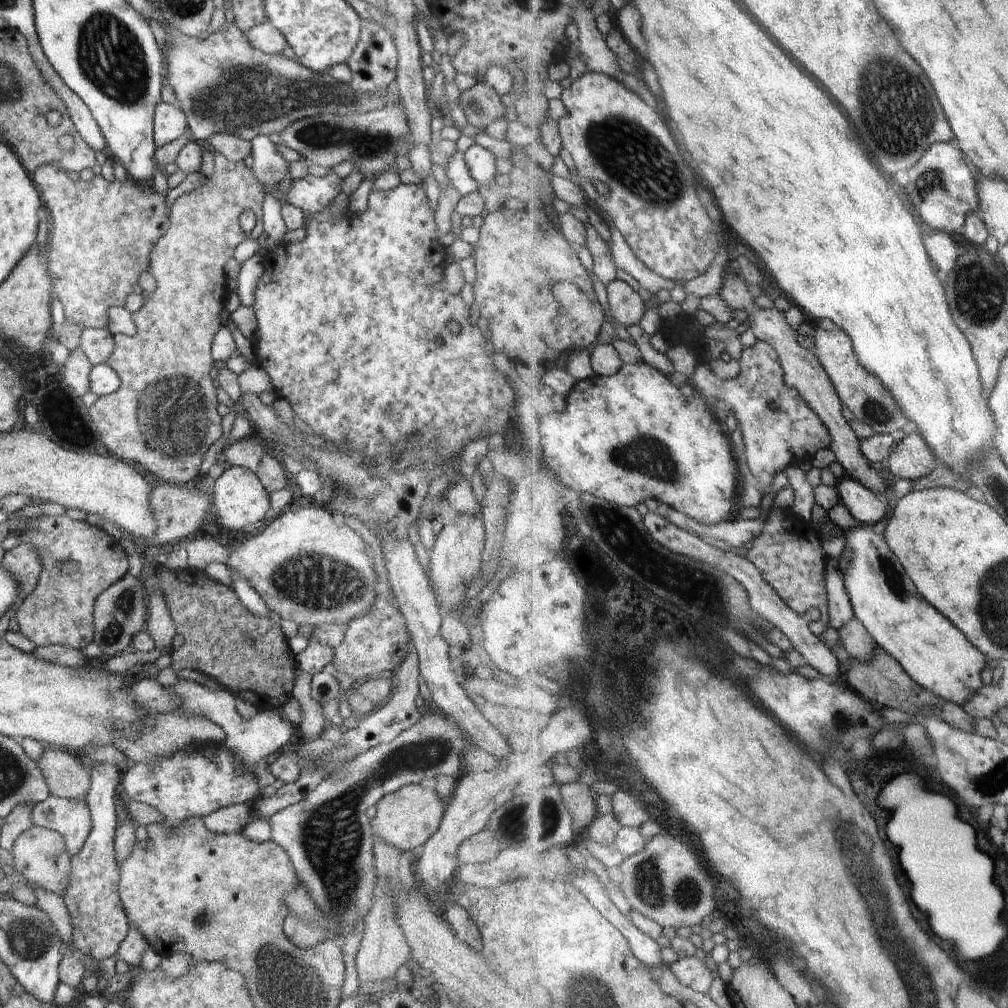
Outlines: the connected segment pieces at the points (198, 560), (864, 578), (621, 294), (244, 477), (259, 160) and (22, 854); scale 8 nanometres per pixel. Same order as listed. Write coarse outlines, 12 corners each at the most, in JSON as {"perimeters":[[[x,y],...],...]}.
{"perimeters":[[[208,536],[181,544],[188,566],[203,572],[207,564],[230,560],[230,548]],[[843,532],[857,617],[915,681],[964,706],[991,661],[885,537]],[[628,282],[608,285],[612,317],[640,324],[648,304]],[[227,468],[209,492],[228,530],[262,524],[270,501],[258,477]],[[267,136],[250,142],[253,173],[275,190],[290,163]],[[32,825],[10,849],[13,870],[61,896],[71,858],[58,831]]]}

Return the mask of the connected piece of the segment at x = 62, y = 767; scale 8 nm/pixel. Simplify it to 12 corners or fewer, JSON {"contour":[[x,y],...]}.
{"contour":[[45,747],[37,765],[53,797],[85,800],[91,776],[74,754]]}

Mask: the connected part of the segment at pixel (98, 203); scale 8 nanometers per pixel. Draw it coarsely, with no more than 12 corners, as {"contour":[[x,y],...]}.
{"contour":[[30,175],[54,297],[106,329],[170,224],[130,178]]}

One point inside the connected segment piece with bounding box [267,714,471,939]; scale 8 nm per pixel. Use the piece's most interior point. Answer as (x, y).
(328, 837)

